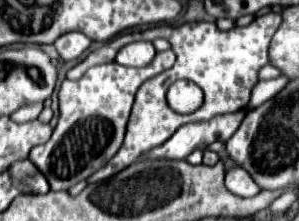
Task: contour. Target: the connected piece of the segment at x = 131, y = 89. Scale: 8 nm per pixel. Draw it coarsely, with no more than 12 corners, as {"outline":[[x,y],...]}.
{"outline":[[174,64],[90,68],[60,88],[52,138],[30,150],[50,190],[120,150],[136,90]]}

